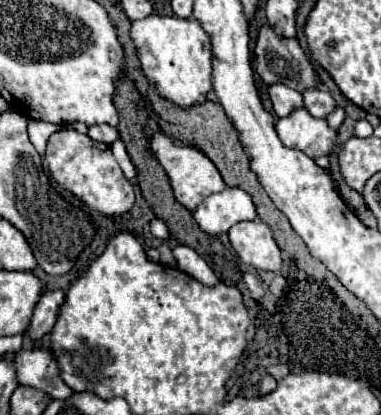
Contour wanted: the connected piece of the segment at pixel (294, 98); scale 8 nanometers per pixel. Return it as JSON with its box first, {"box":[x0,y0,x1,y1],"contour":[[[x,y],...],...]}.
{"box":[270,84,304,116],"contour":[[[274,84],[270,86],[270,100],[272,100],[272,106],[274,106],[274,112],[276,116],[288,116],[290,112],[294,112],[294,108],[302,108],[304,106],[304,100],[302,100],[302,94],[284,86],[284,84]]]}

